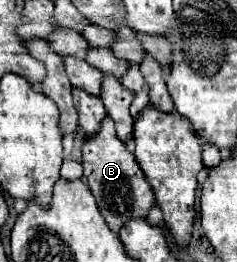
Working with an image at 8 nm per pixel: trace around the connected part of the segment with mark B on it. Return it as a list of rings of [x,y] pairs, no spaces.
[[[107,117],[103,121],[101,131],[95,137],[85,141],[83,169],[85,169],[83,177],[85,177],[91,193],[97,199],[97,207],[113,233],[117,233],[127,221],[131,221],[135,217],[147,217],[149,209],[155,205],[153,189],[147,183],[133,153],[129,153],[129,149],[117,139],[111,117]]]

